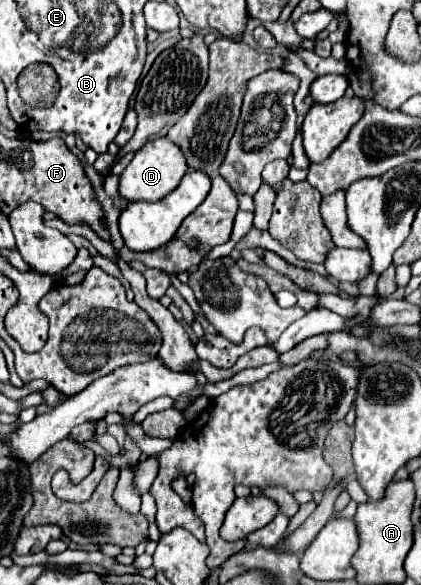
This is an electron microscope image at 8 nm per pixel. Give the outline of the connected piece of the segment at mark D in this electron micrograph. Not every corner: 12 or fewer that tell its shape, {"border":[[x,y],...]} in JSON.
{"border":[[152,139],[120,175],[128,201],[160,201],[178,187],[186,157]]}

